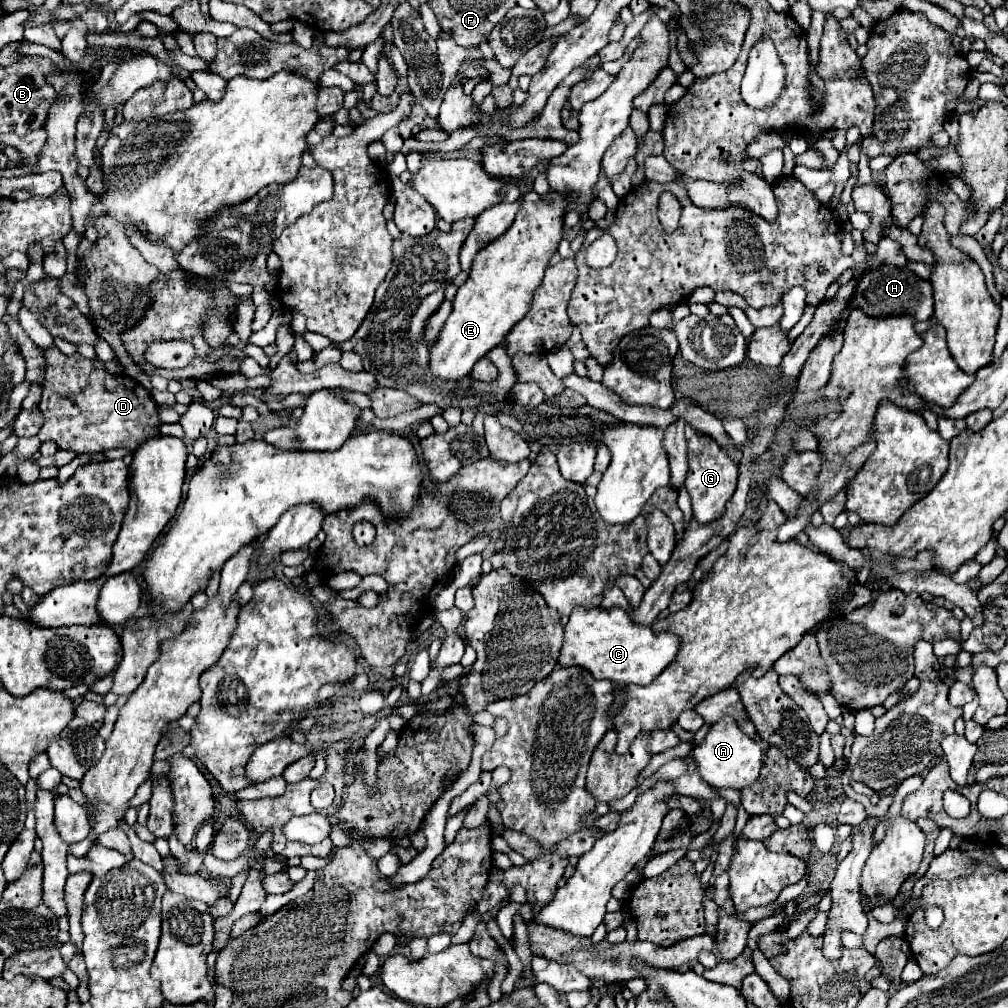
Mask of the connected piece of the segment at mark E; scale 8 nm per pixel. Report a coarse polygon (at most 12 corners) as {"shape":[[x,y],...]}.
{"shape":[[524,193],[476,253],[430,347],[468,377],[528,313],[562,241],[568,197]]}

